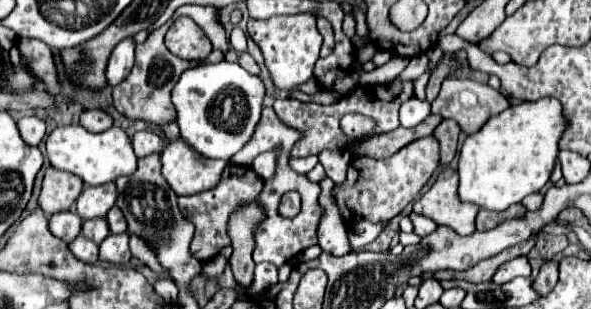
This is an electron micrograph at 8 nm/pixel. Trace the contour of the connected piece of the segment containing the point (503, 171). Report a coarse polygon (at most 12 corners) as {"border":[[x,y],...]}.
{"border":[[554,98],[514,104],[460,148],[460,200],[504,212],[550,180]]}

